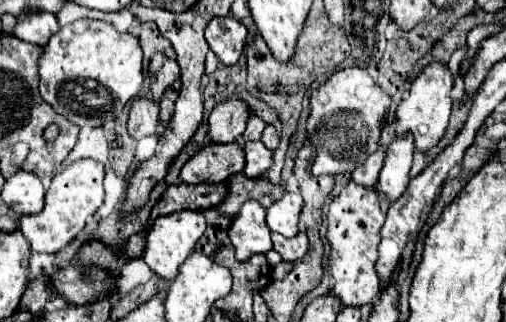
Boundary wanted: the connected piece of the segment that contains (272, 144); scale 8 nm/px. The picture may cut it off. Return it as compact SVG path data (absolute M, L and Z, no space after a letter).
M266 126L264 134L262 134L262 142L266 144L268 150L276 150L278 148L278 132L274 130L274 126Z

